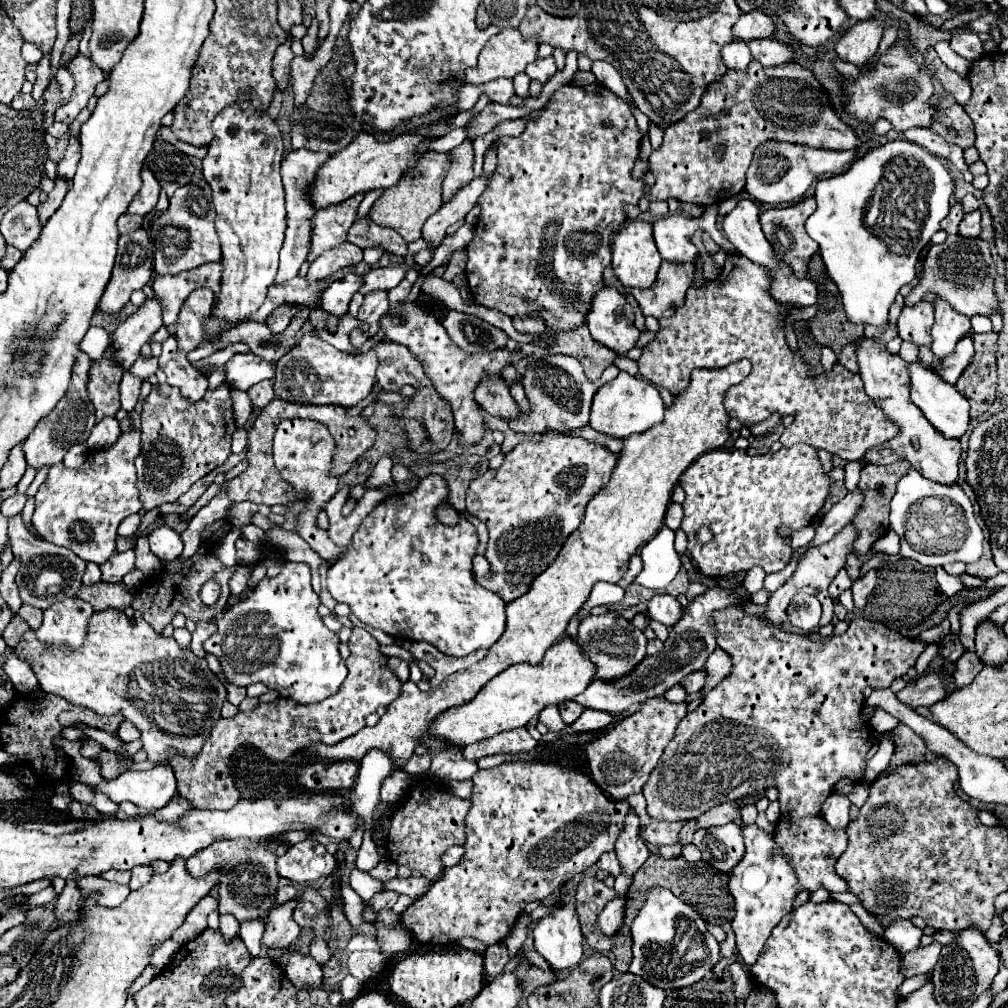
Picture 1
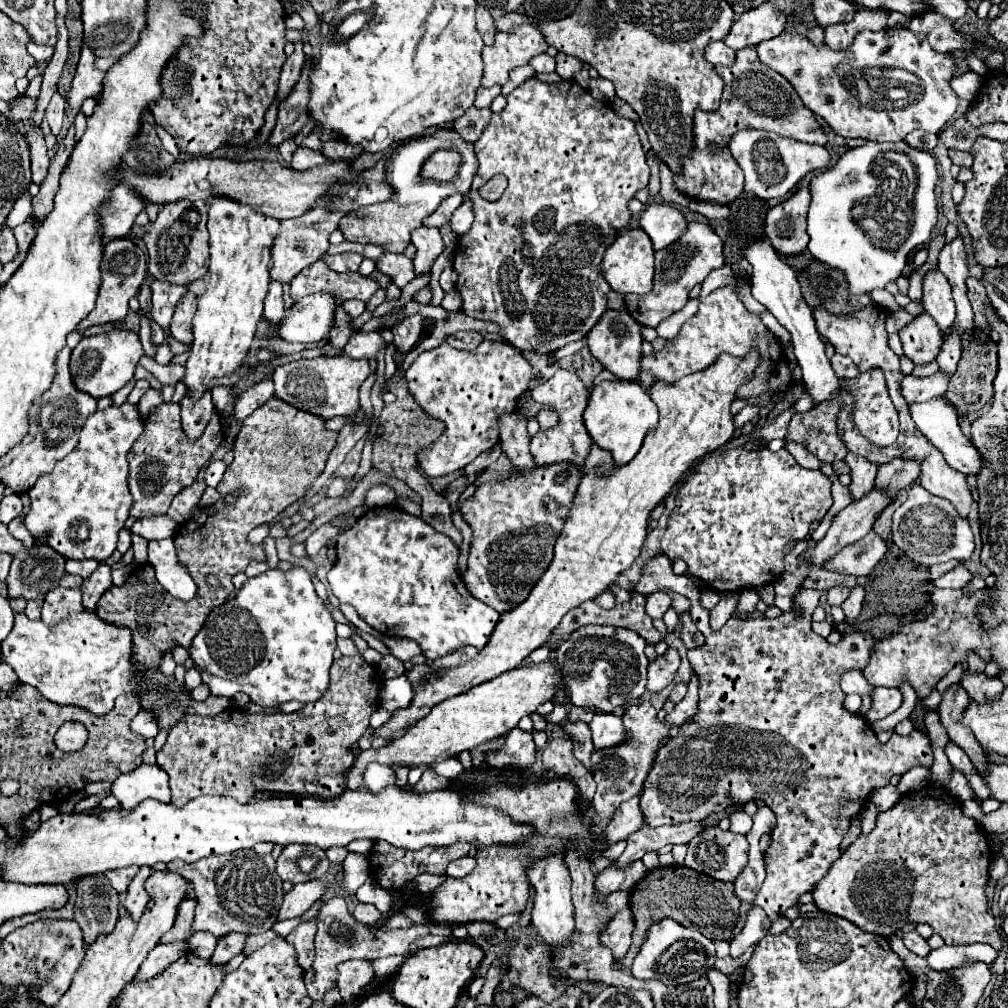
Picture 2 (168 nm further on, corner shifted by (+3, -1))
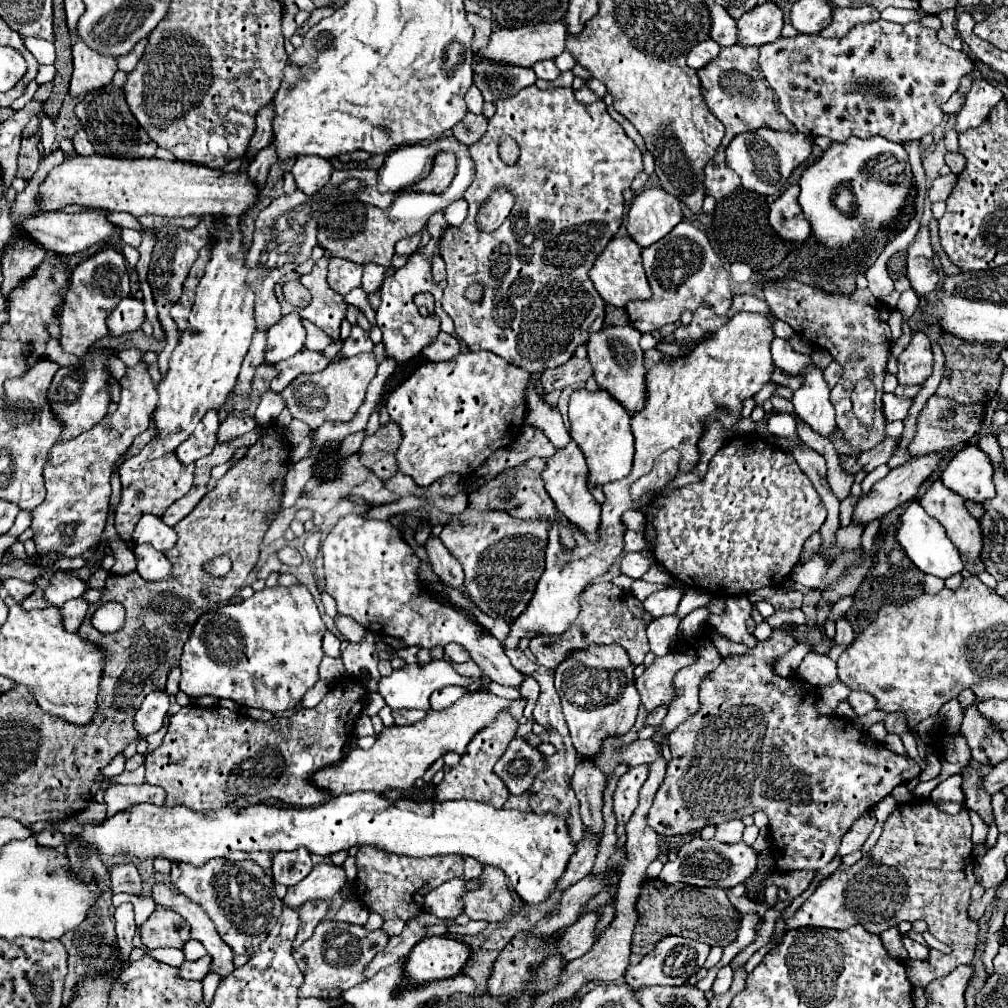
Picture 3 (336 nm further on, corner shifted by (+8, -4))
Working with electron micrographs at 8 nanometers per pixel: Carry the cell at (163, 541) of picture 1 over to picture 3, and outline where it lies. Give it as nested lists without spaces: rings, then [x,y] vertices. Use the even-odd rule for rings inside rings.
[[[137,544],[135,556],[137,556],[137,572],[145,580],[165,580],[167,576],[171,576],[171,562],[163,552],[151,548],[151,544]]]

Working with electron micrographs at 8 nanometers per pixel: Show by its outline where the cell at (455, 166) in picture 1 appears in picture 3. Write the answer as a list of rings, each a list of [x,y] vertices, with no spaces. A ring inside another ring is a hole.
[[[443,212],[433,214],[433,216],[429,218],[429,222],[427,222],[427,232],[429,232],[429,236],[431,236],[433,240],[441,240],[441,238],[443,238],[443,232],[445,232],[447,228],[449,228],[449,224],[447,224]]]

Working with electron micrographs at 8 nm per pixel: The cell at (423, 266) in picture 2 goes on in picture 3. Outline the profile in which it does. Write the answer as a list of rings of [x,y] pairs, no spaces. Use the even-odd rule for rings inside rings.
[[[429,240],[427,246],[421,246],[419,250],[415,250],[407,258],[407,264],[403,268],[395,270],[393,276],[387,276],[381,286],[381,306],[377,310],[377,326],[383,332],[383,344],[385,344],[387,356],[395,358],[399,364],[415,358],[439,334],[439,318],[421,316],[421,312],[413,304],[413,296],[419,292],[431,292],[433,296],[437,296],[441,292],[441,288],[437,284],[433,284],[433,280],[431,280],[431,258],[433,256],[439,256],[437,240]]]

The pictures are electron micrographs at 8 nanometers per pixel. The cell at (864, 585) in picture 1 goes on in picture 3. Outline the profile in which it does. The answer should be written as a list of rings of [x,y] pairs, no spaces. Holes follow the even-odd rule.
[[[843,614],[843,616],[837,620],[837,634],[835,634],[835,640],[833,640],[835,644],[833,644],[833,648],[829,650],[829,658],[831,658],[831,660],[837,660],[837,658],[841,656],[841,652],[853,642],[853,638],[855,638],[855,632],[853,632],[847,616]]]

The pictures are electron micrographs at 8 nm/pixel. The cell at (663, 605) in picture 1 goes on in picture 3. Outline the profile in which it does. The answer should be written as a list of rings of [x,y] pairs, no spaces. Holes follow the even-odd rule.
[[[667,588],[667,590],[659,590],[659,592],[651,594],[643,604],[645,604],[645,610],[653,618],[659,618],[659,616],[665,616],[665,614],[675,614],[681,596],[683,594],[681,594],[679,588]]]

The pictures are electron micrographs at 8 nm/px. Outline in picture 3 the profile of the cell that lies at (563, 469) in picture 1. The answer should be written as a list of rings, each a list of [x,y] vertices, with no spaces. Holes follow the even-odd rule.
[[[467,508],[461,516],[451,516],[439,538],[455,554],[465,570],[465,582],[473,604],[507,624],[515,620],[529,604],[533,590],[545,568],[549,522],[525,522],[503,510],[475,510]]]

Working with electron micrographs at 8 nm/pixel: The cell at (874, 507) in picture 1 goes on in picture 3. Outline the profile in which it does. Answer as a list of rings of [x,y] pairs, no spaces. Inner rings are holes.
[[[933,394],[923,410],[919,412],[917,418],[917,430],[915,430],[915,438],[909,444],[909,456],[911,458],[919,458],[919,456],[927,456],[933,452],[941,452],[945,448],[955,448],[957,444],[969,442],[979,430],[981,430],[981,420],[985,414],[985,406],[979,404],[957,404],[955,400],[949,398],[941,398],[937,394]]]

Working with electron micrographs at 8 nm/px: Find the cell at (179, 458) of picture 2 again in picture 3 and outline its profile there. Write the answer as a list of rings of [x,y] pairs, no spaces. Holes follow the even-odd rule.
[[[155,440],[149,442],[137,456],[125,460],[119,468],[121,474],[121,484],[123,484],[123,492],[121,492],[121,502],[119,508],[115,512],[115,530],[121,536],[123,542],[131,540],[131,532],[135,528],[135,524],[139,522],[139,518],[143,514],[155,514],[155,516],[163,516],[163,512],[181,496],[185,496],[191,486],[193,486],[193,470],[195,464],[179,464],[179,458],[169,452],[163,454],[159,458],[151,458],[153,454],[153,446]]]

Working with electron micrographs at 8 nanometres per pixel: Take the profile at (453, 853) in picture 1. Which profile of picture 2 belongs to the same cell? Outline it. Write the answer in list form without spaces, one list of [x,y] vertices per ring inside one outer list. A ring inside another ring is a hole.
[[[462,857],[462,859],[452,861],[452,865],[448,865],[446,875],[448,877],[466,877],[474,867],[476,867],[476,859],[474,857]]]

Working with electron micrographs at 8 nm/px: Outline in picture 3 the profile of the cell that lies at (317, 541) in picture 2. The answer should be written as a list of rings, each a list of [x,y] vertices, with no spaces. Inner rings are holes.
[[[285,546],[279,550],[279,558],[283,564],[289,564],[289,566],[299,566],[303,562],[301,554],[297,548],[291,548],[291,546]]]

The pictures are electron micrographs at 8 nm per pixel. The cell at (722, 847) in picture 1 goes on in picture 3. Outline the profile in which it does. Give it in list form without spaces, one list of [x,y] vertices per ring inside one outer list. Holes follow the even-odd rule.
[[[695,836],[691,842],[683,844],[681,850],[677,852],[677,858],[667,862],[659,874],[659,878],[667,884],[689,884],[689,886],[719,886],[723,890],[729,890],[737,886],[739,882],[745,882],[753,870],[757,868],[757,852],[743,844],[723,844],[715,838],[703,840],[701,836]]]

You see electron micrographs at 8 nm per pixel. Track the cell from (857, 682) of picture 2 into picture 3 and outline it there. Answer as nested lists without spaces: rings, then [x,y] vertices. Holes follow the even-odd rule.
[[[809,652],[801,662],[801,666],[797,668],[797,674],[803,676],[805,682],[817,688],[839,680],[837,664],[827,654],[819,654],[819,652]]]

